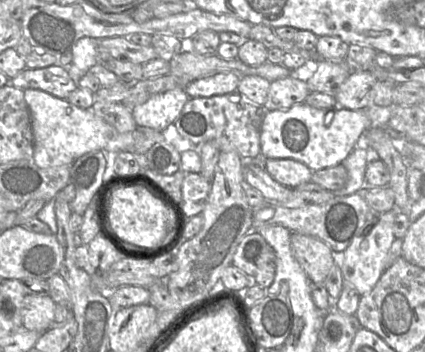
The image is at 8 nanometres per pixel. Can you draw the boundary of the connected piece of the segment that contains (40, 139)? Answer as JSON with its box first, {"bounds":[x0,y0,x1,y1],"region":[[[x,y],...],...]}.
{"bounds":[24,89,197,168],"region":[[[38,89],[24,90],[33,133],[33,162],[40,168],[71,165],[82,155],[92,151],[146,153],[157,142],[169,142],[178,152],[197,149],[188,139],[182,137],[174,124],[164,131],[138,127],[133,132],[120,133],[112,125],[93,113],[91,109],[81,109],[67,99],[57,98]]]}

